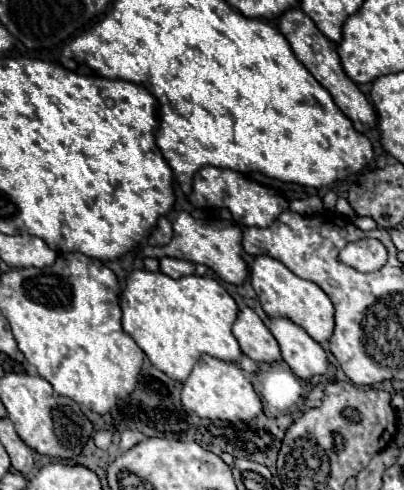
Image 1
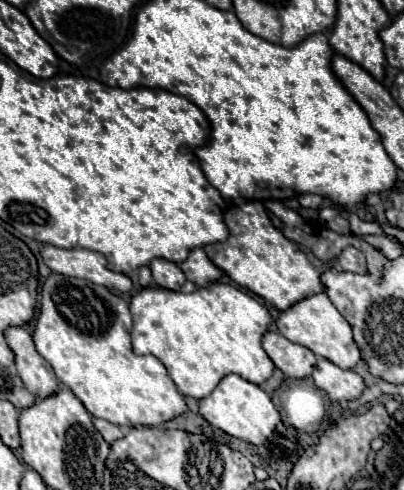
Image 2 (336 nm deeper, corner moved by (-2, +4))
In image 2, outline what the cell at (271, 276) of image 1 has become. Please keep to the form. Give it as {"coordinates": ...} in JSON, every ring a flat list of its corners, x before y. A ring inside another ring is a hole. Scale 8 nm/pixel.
{"coordinates":[[318,293,304,301,298,301,278,317,278,331,292,343,308,347,316,357,324,357,342,369,354,369,360,361,360,349,352,337,350,323,332,305,326,293]]}

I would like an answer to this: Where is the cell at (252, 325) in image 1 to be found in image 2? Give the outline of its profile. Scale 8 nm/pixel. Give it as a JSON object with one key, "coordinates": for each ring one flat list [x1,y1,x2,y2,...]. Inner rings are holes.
{"coordinates":[[266,333,264,335,264,349,274,365,284,371,284,375,294,379,306,379,314,371,316,357,310,349,296,345,282,337,280,333]]}

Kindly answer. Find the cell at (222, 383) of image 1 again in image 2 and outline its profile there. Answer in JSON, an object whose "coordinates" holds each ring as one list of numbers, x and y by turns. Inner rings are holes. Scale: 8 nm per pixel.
{"coordinates":[[226,375,218,387,200,401,200,415,216,429,222,429,224,433,238,437,242,441,248,441,252,445,262,445,268,437,274,435,276,425,280,423,280,413,274,407,270,395,262,391,258,385,238,377,238,375]]}

